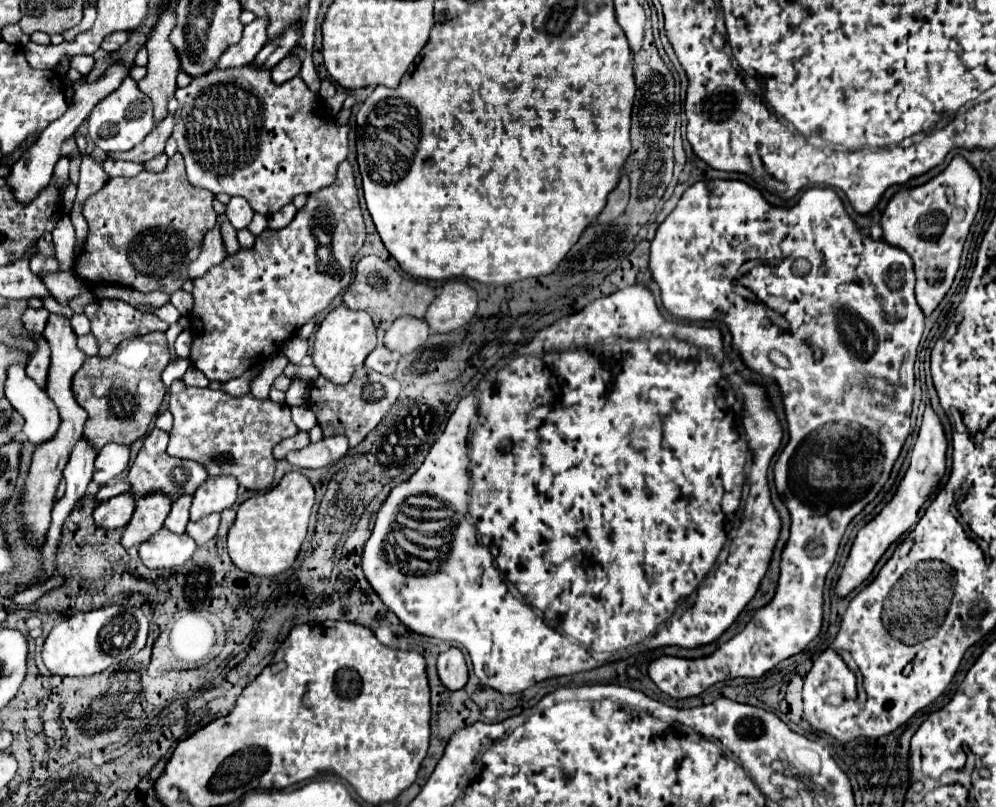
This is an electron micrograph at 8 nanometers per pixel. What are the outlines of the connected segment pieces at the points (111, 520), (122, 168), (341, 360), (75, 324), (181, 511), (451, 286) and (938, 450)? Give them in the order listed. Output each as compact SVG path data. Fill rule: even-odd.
M126 493L98 503L92 515L94 515L96 527L124 529L132 517L132 511L134 511L134 499L130 493Z
M106 159L102 163L102 169L108 177L118 177L118 175L138 175L142 171L140 163L128 163L128 161L112 161Z
M340 305L332 309L320 323L314 337L312 359L322 377L326 377L336 385L344 385L350 381L356 367L364 363L364 359L374 347L376 347L376 325L372 323L372 317L364 311L352 311L346 305Z
M74 313L72 319L70 319L70 323L72 323L72 329L74 329L76 335L90 333L90 321L88 321L86 313Z
M182 495L182 497L172 505L172 511L168 513L166 523L164 523L164 527L168 527L168 531L178 533L178 535L180 535L180 533L184 533L186 523L190 521L190 515L188 515L190 503L192 503L192 497Z
M448 281L430 303L424 319L434 333L448 333L476 315L476 293L464 281Z
M928 405L926 411L924 411L924 417L922 417L922 425L920 425L920 433L918 433L916 445L914 445L914 449L910 453L910 467L904 473L894 497L890 499L890 503L870 523L866 523L858 531L858 535L856 535L856 539L852 543L850 555L846 559L846 565L842 569L840 581L836 585L836 593L840 597L846 597L854 587L864 583L870 577L870 573L872 573L874 565L878 563L878 559L884 555L884 551L904 531L908 531L914 523L918 523L920 507L928 501L930 493L938 487L940 479L946 473L946 449L948 449L948 439L946 439L946 433L944 433L944 425L942 425L940 417L936 415L936 411L932 409L932 405Z

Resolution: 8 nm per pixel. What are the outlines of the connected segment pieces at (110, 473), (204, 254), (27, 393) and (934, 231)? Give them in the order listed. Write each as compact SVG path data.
M116 443L104 445L96 457L96 471L92 481L98 485L110 483L116 475L120 475L128 467L128 461L130 461L130 447Z
M218 225L214 229L210 229L204 237L204 243L202 243L202 251L198 255L196 261L190 263L188 267L188 275L190 279L196 279L200 275L204 275L210 267L218 265L222 259L226 257L226 247L222 243L222 237L220 237L220 231L218 231Z
M12 365L6 381L6 399L24 417L24 435L32 445L46 443L60 429L60 415L52 399L26 377L22 365Z
M956 155L956 157L952 157L950 165L942 173L928 179L924 185L904 187L898 193L894 193L882 213L880 225L882 225L884 241L904 249L914 261L916 299L918 299L918 305L924 311L924 315L930 315L938 307L938 303L948 293L948 289L954 281L954 275L960 265L962 247L964 247L968 229L974 221L974 215L978 211L978 203L980 203L980 175L970 167L970 163L962 155Z

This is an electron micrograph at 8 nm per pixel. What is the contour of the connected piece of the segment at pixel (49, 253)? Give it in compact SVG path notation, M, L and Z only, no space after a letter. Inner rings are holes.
M42 235L38 241L36 241L36 247L38 247L38 253L46 255L46 257L54 257L56 255L56 249L54 249L54 243L52 243L52 235Z

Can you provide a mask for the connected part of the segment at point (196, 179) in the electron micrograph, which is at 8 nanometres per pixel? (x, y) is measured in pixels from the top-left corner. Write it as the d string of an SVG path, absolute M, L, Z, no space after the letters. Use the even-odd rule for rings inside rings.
M252 65L224 71L218 69L192 79L188 87L176 89L174 97L178 99L178 111L174 115L172 137L178 143L178 151L184 155L188 181L212 191L214 195L240 195L254 211L266 217L290 203L296 195L308 195L330 185L336 177L338 165L346 159L348 127L332 121L322 97L314 95L300 77L274 85L270 71L254 69Z

